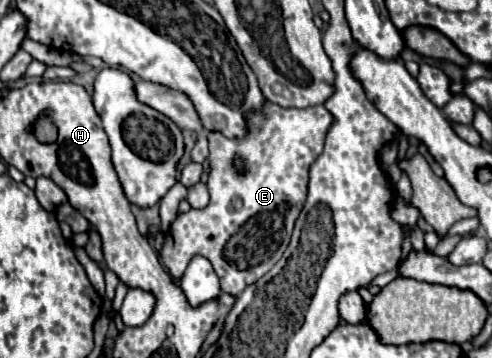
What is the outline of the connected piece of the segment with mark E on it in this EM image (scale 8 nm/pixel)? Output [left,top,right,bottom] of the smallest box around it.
[160,100,334,296]

